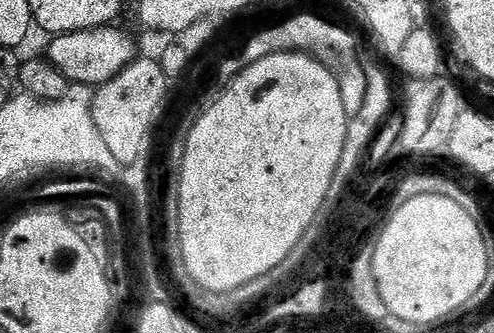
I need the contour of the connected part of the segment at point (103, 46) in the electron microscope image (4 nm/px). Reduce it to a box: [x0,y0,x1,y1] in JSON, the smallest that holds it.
[46,27,137,87]

